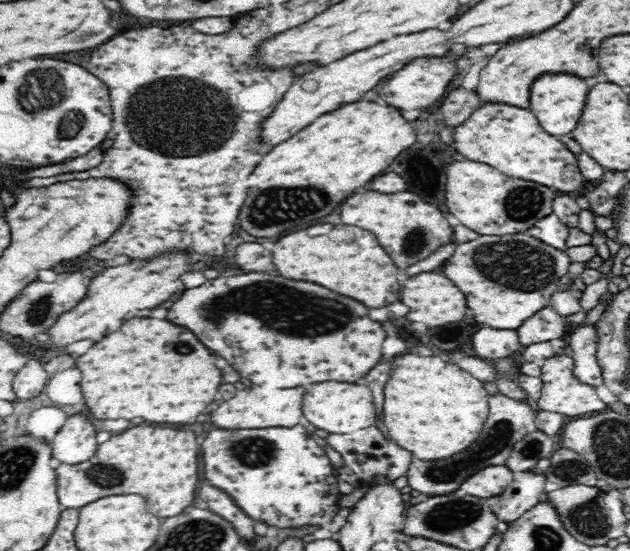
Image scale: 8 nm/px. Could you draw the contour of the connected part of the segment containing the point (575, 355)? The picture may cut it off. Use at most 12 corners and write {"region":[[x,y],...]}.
{"region":[[593,325],[566,337],[573,374],[594,388],[603,384],[595,358]]}

